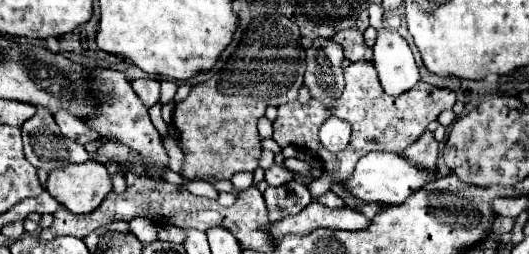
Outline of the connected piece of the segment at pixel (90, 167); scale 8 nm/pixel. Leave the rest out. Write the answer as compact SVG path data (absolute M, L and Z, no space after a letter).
M73 163L69 167L51 171L45 189L59 199L65 209L83 215L101 205L105 195L111 191L111 177L101 163Z

